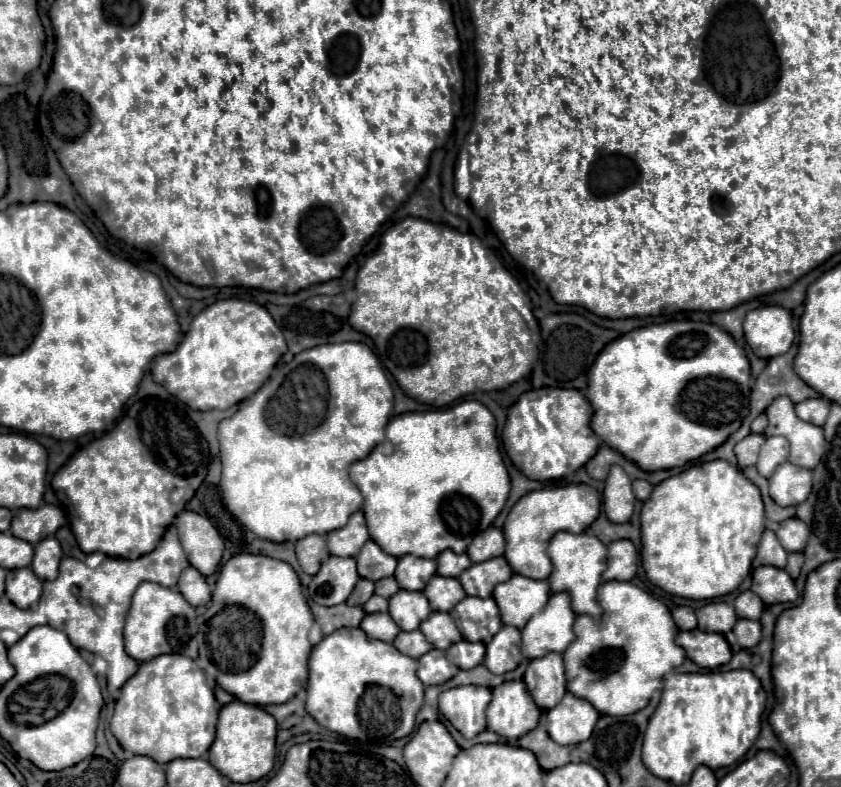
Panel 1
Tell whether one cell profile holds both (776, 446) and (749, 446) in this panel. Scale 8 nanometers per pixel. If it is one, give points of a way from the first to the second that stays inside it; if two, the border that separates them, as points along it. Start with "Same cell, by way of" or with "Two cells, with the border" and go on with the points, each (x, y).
Two cells, with the border (755, 466), (759, 459), (759, 452), (761, 446), (763, 446), (763, 444), (765, 443), (766, 437)

